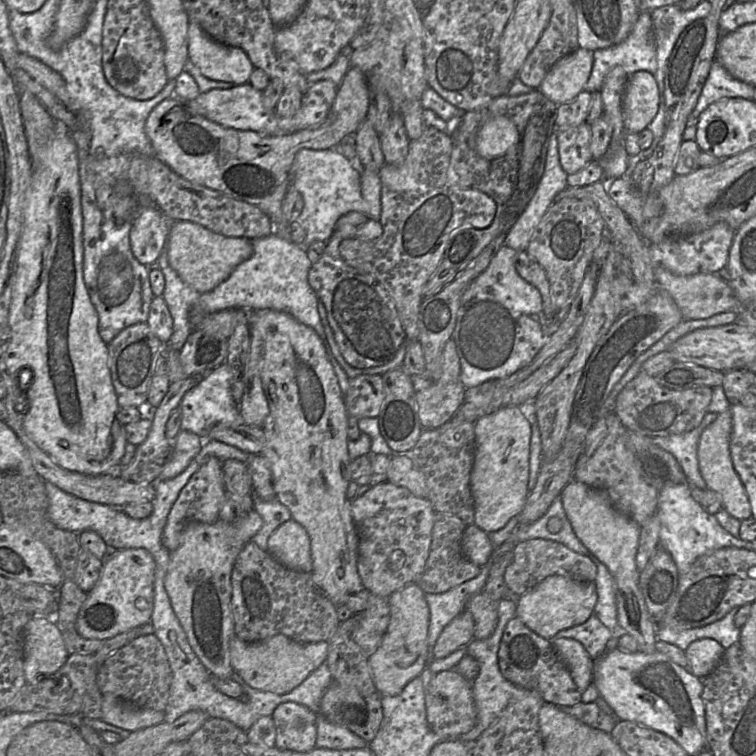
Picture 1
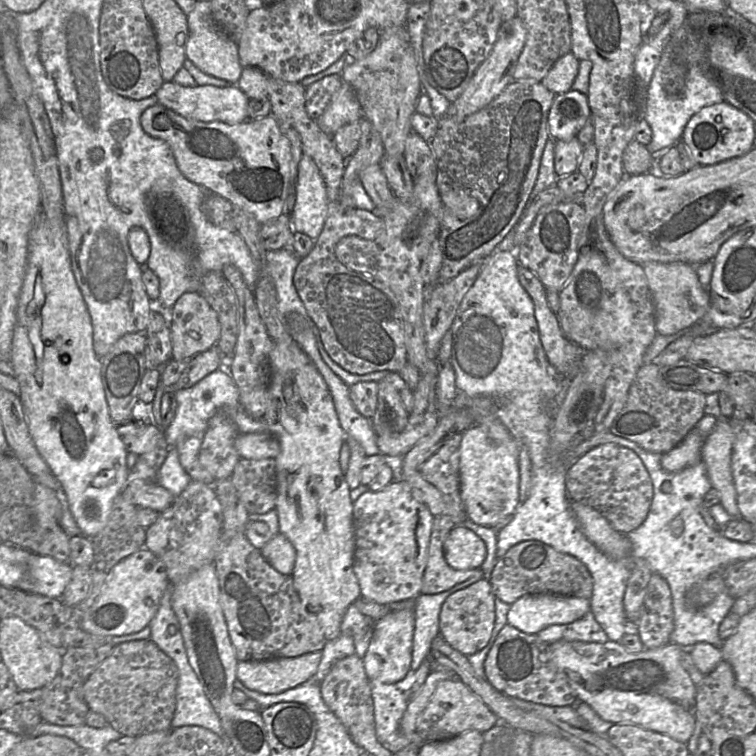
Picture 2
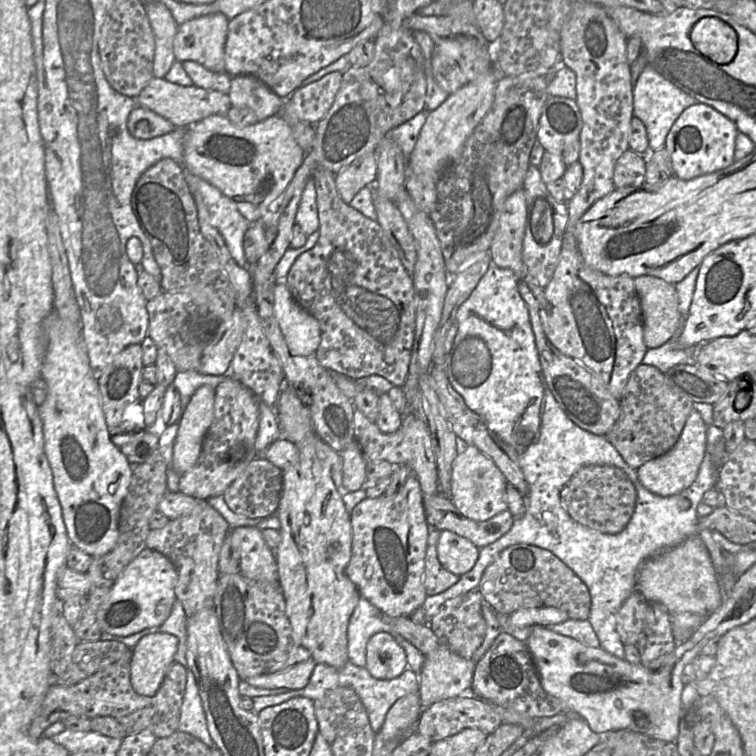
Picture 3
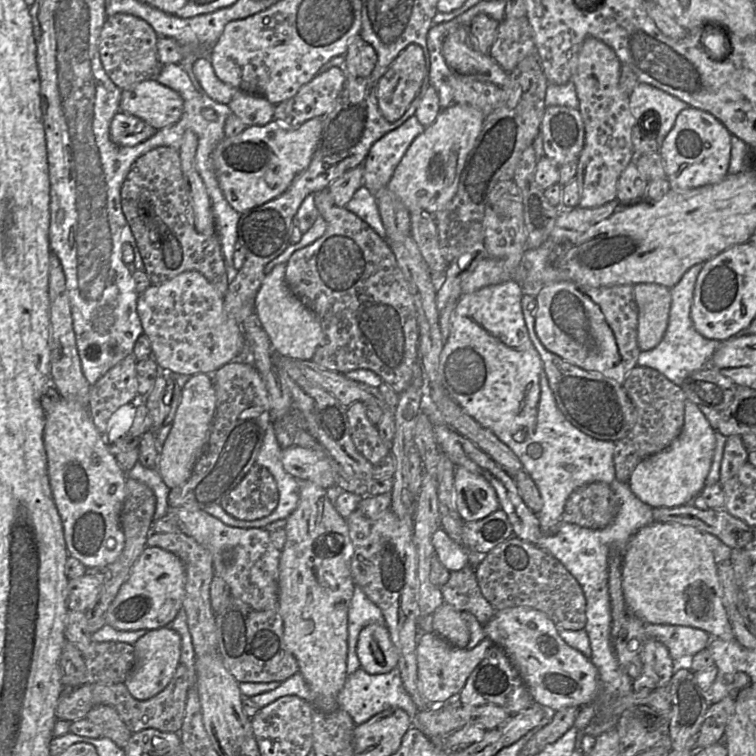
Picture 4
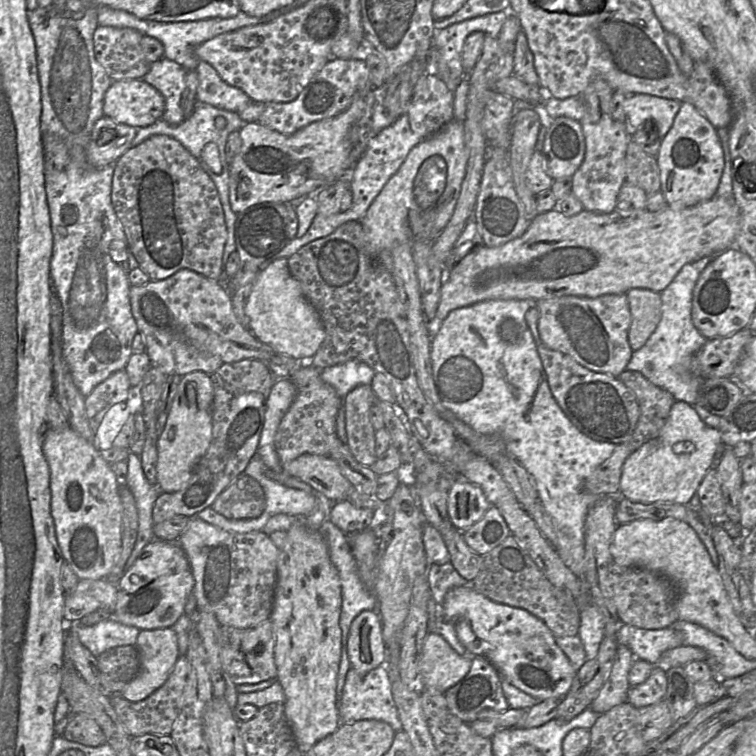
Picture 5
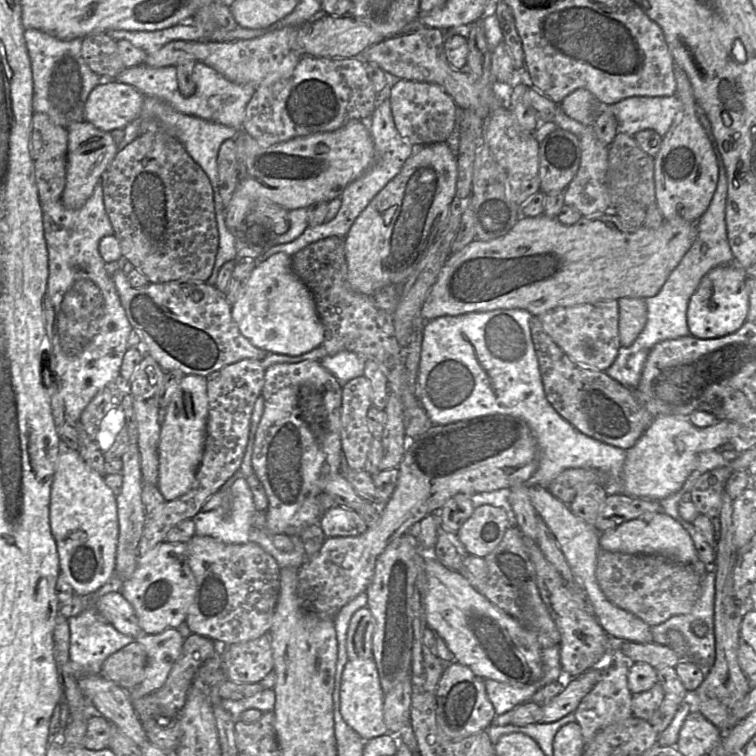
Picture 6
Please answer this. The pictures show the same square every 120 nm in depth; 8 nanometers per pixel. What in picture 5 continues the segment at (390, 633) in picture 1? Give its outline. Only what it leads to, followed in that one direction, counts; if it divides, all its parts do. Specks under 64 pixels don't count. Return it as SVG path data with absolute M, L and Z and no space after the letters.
M376 610L362 611L352 621L347 648L351 666L358 672L368 672L387 662L382 624Z

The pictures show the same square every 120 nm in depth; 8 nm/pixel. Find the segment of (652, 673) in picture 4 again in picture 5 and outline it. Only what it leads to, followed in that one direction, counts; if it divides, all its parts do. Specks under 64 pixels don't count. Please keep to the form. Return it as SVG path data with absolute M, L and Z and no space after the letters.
M656 664L653 666L652 672L645 682L629 688L627 701L635 709L657 703L666 695L666 670Z

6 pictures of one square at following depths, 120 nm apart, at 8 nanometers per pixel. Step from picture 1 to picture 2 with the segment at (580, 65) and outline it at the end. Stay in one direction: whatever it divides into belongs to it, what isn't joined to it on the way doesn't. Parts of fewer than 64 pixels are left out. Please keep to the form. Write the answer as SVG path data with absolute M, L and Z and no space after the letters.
M569 52L555 62L541 83L555 95L566 93L572 89L579 65L580 60Z

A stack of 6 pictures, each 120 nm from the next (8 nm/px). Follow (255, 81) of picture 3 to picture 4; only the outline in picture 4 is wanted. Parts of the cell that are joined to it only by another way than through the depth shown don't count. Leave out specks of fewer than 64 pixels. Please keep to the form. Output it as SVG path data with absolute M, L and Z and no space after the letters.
M238 91L227 105L246 126L265 125L274 119L275 105L263 97Z

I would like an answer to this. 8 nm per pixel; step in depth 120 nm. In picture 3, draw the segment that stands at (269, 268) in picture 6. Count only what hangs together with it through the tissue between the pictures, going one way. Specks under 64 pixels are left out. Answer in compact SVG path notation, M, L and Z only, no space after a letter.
M276 279L273 294L274 316L289 352L295 356L315 354L321 340L318 321L294 300L286 279Z

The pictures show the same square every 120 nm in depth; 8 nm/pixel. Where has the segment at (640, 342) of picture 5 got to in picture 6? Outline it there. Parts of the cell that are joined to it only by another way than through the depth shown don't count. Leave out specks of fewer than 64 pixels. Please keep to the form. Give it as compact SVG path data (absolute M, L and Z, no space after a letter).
M621 298L619 306L619 339L628 347L636 340L647 321L647 306L643 298Z

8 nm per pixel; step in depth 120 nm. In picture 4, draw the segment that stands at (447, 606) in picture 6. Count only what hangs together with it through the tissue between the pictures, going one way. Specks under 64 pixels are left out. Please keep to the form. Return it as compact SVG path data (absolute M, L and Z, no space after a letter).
M513 607L513 608L497 610L494 617L487 624L484 625L484 632L486 634L486 637L491 639L495 645L498 645L505 651L510 661L517 669L521 679L523 680L526 688L528 689L529 693L533 697L534 701L537 704L541 705L542 707L550 708L555 711L561 710L566 707L582 707L586 704L591 703L597 697L600 690L599 673L597 668L589 658L586 658L581 652L570 647L559 636L556 625L546 614L529 607Z

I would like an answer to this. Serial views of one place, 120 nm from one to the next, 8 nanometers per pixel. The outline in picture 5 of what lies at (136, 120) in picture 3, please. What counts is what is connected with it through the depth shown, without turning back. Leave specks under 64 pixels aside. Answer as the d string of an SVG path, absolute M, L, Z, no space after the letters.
M109 117L99 118L92 129L86 147L86 157L94 167L104 167L116 161L131 148L138 128L117 123Z

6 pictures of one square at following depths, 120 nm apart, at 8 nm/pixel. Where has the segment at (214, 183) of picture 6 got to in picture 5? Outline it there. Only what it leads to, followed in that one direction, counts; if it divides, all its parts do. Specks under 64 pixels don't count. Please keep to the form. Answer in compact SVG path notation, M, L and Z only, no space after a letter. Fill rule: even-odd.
M210 104L207 107L198 107L197 105L197 108L198 110L195 110L195 112L193 111L190 117L177 125L171 125L160 118L149 126L138 128L135 137L131 142L131 148L138 146L153 135L167 135L178 140L195 158L200 161L204 146L213 142L217 146L219 158L222 160L222 169L224 169L225 166L228 166L225 152L227 138L231 132L240 130L245 122L239 117L238 113L223 110ZM217 117L223 117L226 120L226 126L224 129L218 129L215 126L215 120Z

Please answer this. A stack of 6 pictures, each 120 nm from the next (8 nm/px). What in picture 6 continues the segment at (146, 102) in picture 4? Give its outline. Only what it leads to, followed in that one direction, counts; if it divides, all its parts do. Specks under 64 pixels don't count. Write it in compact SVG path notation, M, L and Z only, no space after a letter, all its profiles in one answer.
M116 80L101 81L87 98L84 121L105 132L124 129L140 117L144 98L131 85Z

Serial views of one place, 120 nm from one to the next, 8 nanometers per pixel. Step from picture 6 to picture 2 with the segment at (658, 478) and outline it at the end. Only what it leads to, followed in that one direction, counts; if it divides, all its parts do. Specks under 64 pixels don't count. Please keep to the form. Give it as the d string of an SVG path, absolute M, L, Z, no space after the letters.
M694 427L676 447L662 455L662 468L674 473L700 462L704 441L705 438Z

